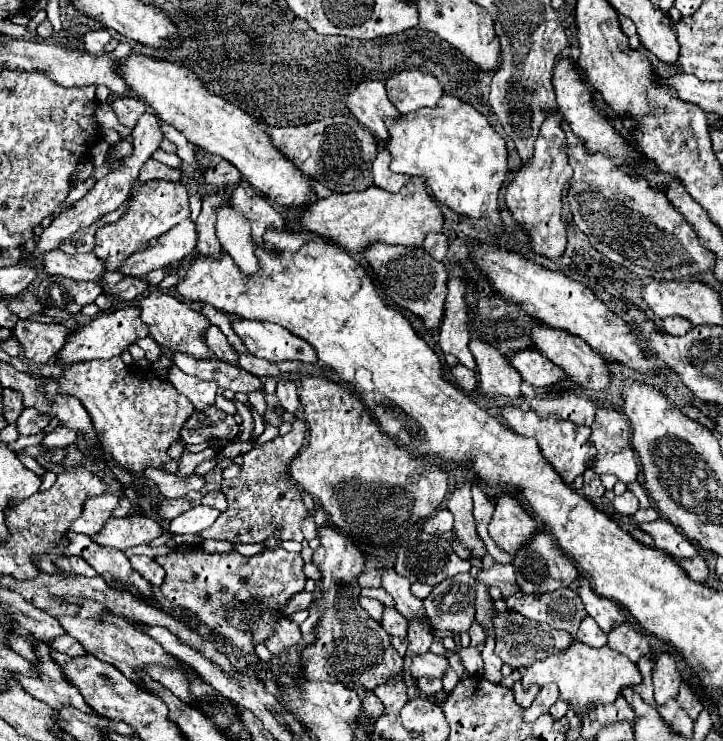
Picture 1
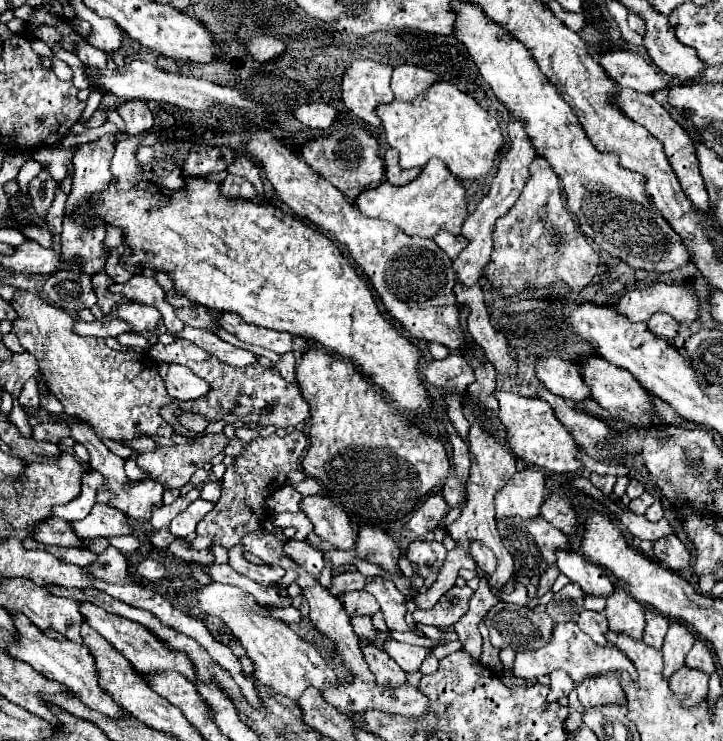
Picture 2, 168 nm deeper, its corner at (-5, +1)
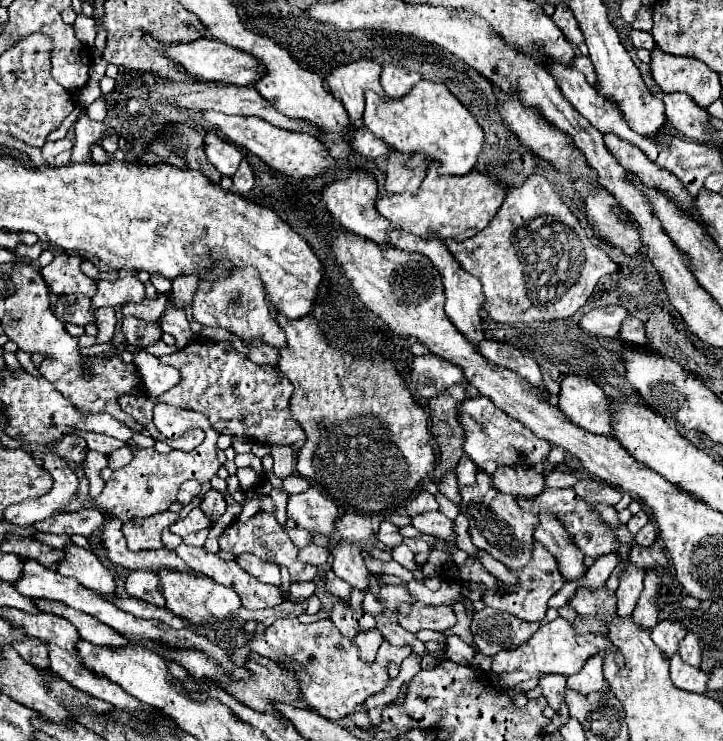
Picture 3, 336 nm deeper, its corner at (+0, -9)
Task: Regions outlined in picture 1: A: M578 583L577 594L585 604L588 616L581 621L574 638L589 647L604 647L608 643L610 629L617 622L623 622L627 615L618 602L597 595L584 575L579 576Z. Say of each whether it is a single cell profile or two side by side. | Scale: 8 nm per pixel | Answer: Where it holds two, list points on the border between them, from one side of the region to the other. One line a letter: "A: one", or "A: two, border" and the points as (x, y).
A: two, border (588, 616), (598, 624), (607, 634)

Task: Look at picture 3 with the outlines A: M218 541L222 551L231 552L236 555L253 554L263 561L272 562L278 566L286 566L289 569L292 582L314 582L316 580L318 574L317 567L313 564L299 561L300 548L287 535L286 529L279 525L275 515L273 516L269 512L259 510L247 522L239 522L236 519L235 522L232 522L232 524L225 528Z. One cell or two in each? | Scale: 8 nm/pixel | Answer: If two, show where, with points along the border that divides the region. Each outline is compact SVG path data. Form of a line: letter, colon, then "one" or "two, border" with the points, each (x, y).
A: one

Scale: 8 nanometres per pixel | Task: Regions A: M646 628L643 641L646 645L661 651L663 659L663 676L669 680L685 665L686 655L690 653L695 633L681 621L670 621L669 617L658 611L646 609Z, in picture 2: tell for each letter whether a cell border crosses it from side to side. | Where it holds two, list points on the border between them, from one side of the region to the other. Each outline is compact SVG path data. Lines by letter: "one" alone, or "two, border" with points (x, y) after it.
A: two, border (670, 621), (663, 638), (661, 651)

